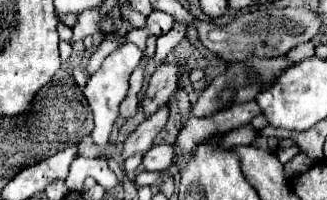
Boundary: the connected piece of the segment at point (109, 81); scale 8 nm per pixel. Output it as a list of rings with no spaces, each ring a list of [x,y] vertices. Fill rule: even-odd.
[[[123,43],[123,45],[119,45],[105,61],[103,61],[103,65],[99,67],[99,71],[89,79],[89,83],[87,83],[87,87],[85,87],[85,97],[87,97],[87,101],[89,101],[89,107],[91,107],[91,111],[93,111],[93,115],[95,115],[95,129],[93,129],[93,133],[91,133],[91,137],[93,137],[93,141],[97,143],[97,145],[101,145],[101,147],[108,147],[109,137],[111,134],[111,125],[113,125],[113,121],[117,119],[117,115],[119,115],[119,103],[127,97],[127,93],[129,93],[129,77],[131,77],[131,73],[133,73],[133,69],[137,67],[137,63],[140,63],[142,57],[142,51],[137,47],[137,45],[133,45],[133,43]]]

